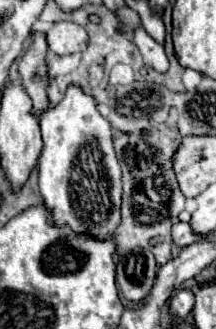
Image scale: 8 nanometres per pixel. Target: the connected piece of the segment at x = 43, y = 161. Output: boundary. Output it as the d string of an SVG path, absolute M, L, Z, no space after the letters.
M71 83L59 105L45 111L41 117L43 149L37 163L39 169L39 191L45 199L45 205L51 207L53 223L67 223L73 231L87 231L99 239L115 235L121 213L121 167L113 149L113 129L109 121L97 111L93 95L87 95L79 85Z

